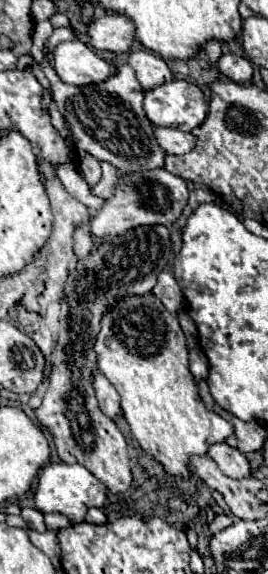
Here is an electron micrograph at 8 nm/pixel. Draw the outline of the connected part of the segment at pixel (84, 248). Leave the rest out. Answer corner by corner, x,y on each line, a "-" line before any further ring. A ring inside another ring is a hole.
76,229
76,235
74,235
74,251
76,251
76,255
80,259
90,253
92,245
94,245
92,235
88,231
84,231
84,229

